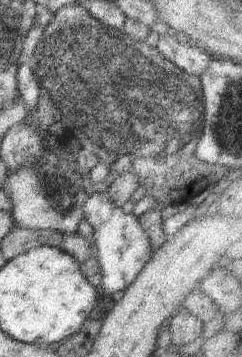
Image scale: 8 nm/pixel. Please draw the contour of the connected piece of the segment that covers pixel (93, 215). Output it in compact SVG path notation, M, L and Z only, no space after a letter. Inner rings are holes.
M108 191L88 195L83 205L84 218L94 230L95 256L102 268L102 287L109 292L119 292L117 297L137 278L145 263L154 253L140 220L133 213L125 214L108 197Z

